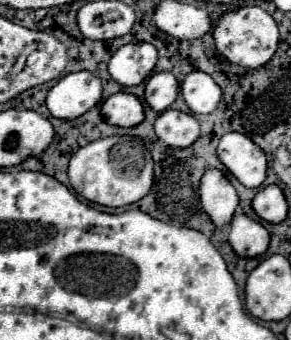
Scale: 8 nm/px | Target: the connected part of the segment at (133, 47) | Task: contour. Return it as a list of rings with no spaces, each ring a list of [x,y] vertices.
[[[148,42],[126,44],[118,48],[118,52],[108,62],[108,72],[114,82],[120,86],[138,86],[142,84],[152,68],[156,66],[158,52]]]

